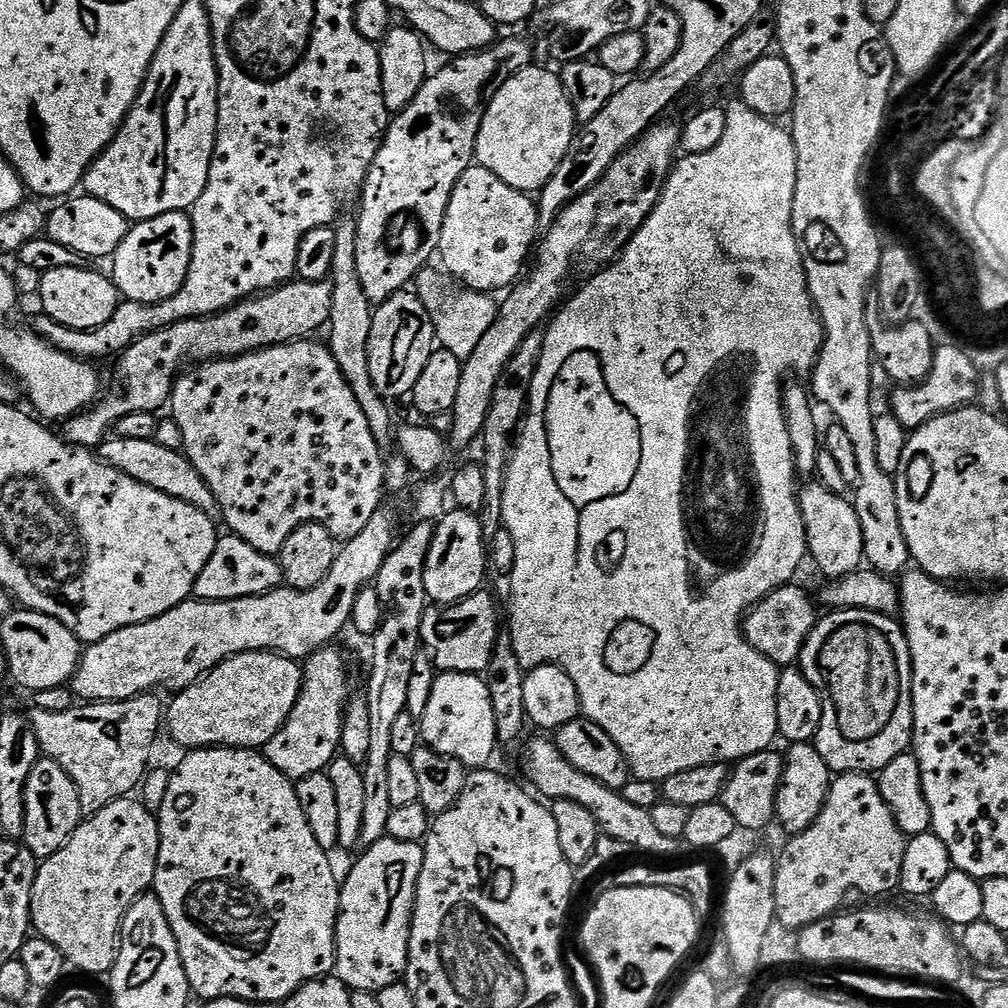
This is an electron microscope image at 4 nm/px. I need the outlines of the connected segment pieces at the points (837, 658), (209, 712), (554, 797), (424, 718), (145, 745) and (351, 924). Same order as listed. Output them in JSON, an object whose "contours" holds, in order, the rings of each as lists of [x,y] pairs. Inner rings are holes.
{"contours":[[[[841,608],[821,615],[800,652],[798,667],[824,699],[822,726],[814,741],[833,774],[879,774],[898,754],[912,747],[912,655],[904,629],[893,617],[861,608]]],[[[271,650],[267,652],[243,652],[223,660],[217,668],[207,672],[200,680],[195,680],[189,688],[181,688],[171,697],[172,705],[166,708],[166,732],[185,750],[227,746],[230,748],[263,749],[265,744],[278,734],[286,722],[290,710],[294,710],[300,697],[302,668],[291,656]]],[[[551,739],[530,740],[527,741],[528,749],[524,752],[524,772],[533,784],[531,787],[541,797],[549,796],[544,798],[552,802],[569,800],[571,804],[586,806],[586,810],[594,814],[603,835],[618,838],[618,842],[626,842],[626,846],[630,846],[637,853],[649,852],[652,856],[664,856],[678,847],[677,841],[671,840],[654,826],[654,818],[649,809],[634,806],[623,797],[620,790],[606,786],[590,778],[590,774],[582,774],[582,770],[570,766],[570,762],[566,762],[566,758]]],[[[440,672],[430,690],[430,702],[426,702],[426,710],[418,717],[418,723],[423,743],[438,750],[438,754],[450,754],[450,758],[458,758],[458,762],[462,762],[469,770],[480,770],[491,765],[488,763],[498,749],[498,741],[494,702],[490,698],[488,681],[483,675],[474,672]]],[[[141,694],[129,700],[84,702],[61,712],[31,713],[41,753],[62,766],[74,781],[85,817],[98,814],[115,800],[131,797],[141,787],[149,771],[150,752],[162,732],[162,704],[160,708],[156,696]]],[[[386,835],[378,842],[374,842],[374,846],[364,848],[361,853],[360,861],[349,870],[348,877],[343,877],[340,885],[340,917],[336,919],[336,967],[334,972],[352,992],[378,993],[386,986],[397,983],[403,977],[406,966],[408,965],[408,947],[410,946],[410,930],[412,929],[412,908],[416,905],[416,887],[418,886],[418,878],[422,874],[424,846],[423,843],[398,842]]]]}

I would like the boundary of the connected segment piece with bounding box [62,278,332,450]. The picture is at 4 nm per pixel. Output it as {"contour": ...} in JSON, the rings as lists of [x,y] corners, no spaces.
{"contour":[[[293,278],[278,288],[270,288],[233,304],[226,312],[216,312],[207,318],[195,316],[150,332],[135,340],[119,357],[120,372],[124,375],[124,396],[120,392],[105,395],[95,406],[71,417],[63,425],[63,435],[69,444],[99,449],[106,439],[104,431],[107,428],[109,431],[117,420],[135,412],[159,413],[160,407],[171,401],[172,387],[185,367],[187,356],[192,362],[229,360],[232,356],[244,356],[260,348],[311,337],[327,325],[331,301],[331,283]]]}

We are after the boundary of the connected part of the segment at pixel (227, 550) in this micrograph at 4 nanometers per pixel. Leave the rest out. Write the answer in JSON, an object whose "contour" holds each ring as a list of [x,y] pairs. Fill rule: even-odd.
{"contour":[[[224,534],[217,539],[214,554],[198,576],[193,595],[200,600],[228,601],[238,597],[258,596],[281,587],[281,584],[280,565],[273,557],[254,550],[254,546],[250,546],[240,536]]]}

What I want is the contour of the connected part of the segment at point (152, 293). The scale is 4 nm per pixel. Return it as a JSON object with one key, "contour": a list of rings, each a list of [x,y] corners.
{"contour":[[[187,211],[162,214],[158,218],[141,220],[128,229],[126,238],[110,257],[110,279],[124,300],[139,304],[157,304],[182,286],[192,257],[192,217]]]}

